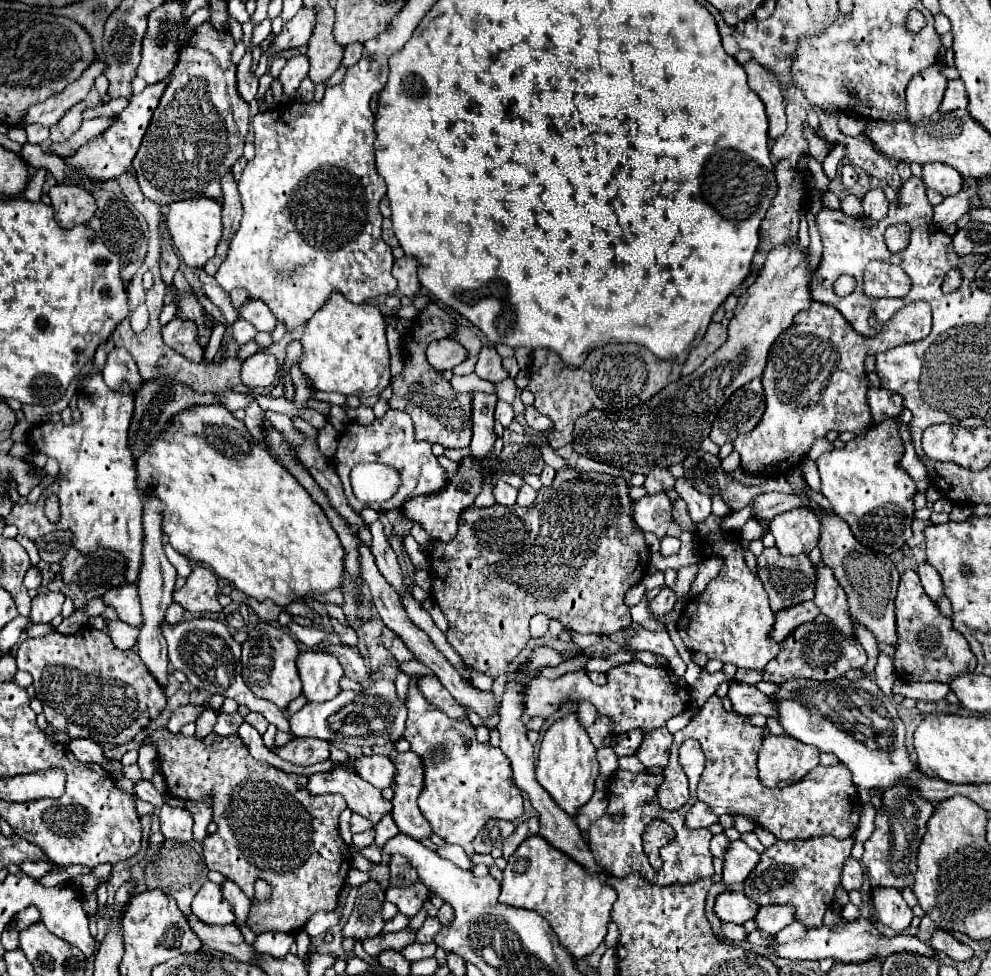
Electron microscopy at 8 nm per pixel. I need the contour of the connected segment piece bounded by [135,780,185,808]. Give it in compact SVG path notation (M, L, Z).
M141 780L139 784L135 784L135 794L141 798L141 800L145 800L145 802L151 802L153 806L157 806L157 808L161 808L161 806L173 806L173 808L183 808L185 806L185 800L179 800L179 798L173 798L171 794L159 794L155 788L153 788L153 784L149 782L149 780Z

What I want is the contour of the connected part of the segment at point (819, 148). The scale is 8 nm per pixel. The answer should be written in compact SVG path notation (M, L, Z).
M807 128L807 140L809 140L809 154L813 158L817 158L817 162L822 163L823 158L829 154L831 144L829 142L823 142L811 128Z

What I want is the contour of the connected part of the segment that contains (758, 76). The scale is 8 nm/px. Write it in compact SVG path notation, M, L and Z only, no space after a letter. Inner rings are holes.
M749 60L747 64L743 64L743 68L745 68L747 76L749 76L751 90L765 104L767 118L769 118L769 132L767 134L769 134L771 140L775 140L777 136L781 136L785 132L785 104L783 104L779 82L777 82L777 78L773 74L769 74L755 60Z

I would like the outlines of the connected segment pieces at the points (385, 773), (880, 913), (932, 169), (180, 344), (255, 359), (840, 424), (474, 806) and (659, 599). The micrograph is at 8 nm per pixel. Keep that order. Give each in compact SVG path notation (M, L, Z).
M371 754L371 756L357 756L355 758L355 770L361 774L365 782L371 786L383 790L393 784L395 778L395 766L391 758L381 756L381 754Z
M879 888L873 890L873 906L875 916L881 924L893 928L895 932L903 932L909 928L913 920L911 908L903 902L901 892L897 888Z
M925 164L923 166L923 182L927 188L933 188L941 196L953 196L963 188L963 176L945 164Z
M173 318L167 326L163 326L163 340L167 346L177 350L181 356L189 358L191 362L203 360L203 348L195 340L197 328L189 320Z
M257 352L243 362L241 382L249 388L267 388L267 386L271 386L277 370L279 368L277 368L275 356L265 354L265 352Z
M813 302L809 310L797 314L793 326L773 342L773 350L769 352L769 362L765 368L765 374L761 376L763 380L763 390L765 390L765 414L755 426L753 432L737 436L735 438L735 450L741 454L741 468L747 470L749 474L759 474L767 476L767 468L775 468L777 472L783 472L783 468L795 466L799 460L803 460L815 438L827 436L827 432L837 430L837 432L857 432L865 434L867 426L871 424L871 412L867 406L867 374L865 374L865 356L867 354L877 354L885 352L889 348L915 342L929 336L931 332L931 308L927 302L911 302L905 308L901 308L891 320L886 322L882 330L876 336L865 338L857 334L849 322L841 316L839 310L833 306Z
M411 674L407 700L405 700L409 718L407 718L407 728L403 734L403 738L407 738L411 744L411 752L415 752L421 758L423 768L425 768L425 782L423 782L423 790L417 804L423 816L429 820L431 830L437 836L441 836L447 844L459 844L469 856L469 846L487 820L501 818L501 820L513 822L523 816L523 796L517 784L513 782L509 758L499 748L477 742L475 728L471 726L467 718L457 720L457 718L449 718L447 714L435 714L441 710L437 710L429 700L425 700L421 690L417 690L417 678L421 678L421 674Z
M661 588L661 592L649 602L649 612L655 616L665 616L673 610L675 604L675 594L671 588Z

